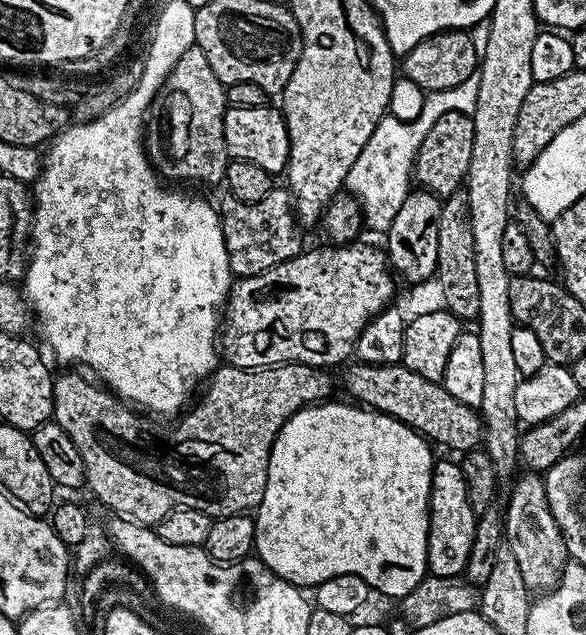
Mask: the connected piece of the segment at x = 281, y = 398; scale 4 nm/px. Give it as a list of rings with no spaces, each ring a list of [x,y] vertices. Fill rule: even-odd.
[[[285,362],[262,370],[242,370],[223,364],[207,379],[199,407],[188,409],[178,419],[179,427],[171,438],[150,438],[139,431],[136,411],[128,403],[98,381],[82,378],[79,372],[71,373],[75,374],[55,378],[53,420],[65,428],[69,440],[77,444],[81,460],[85,460],[86,489],[91,489],[112,510],[112,515],[138,519],[144,524],[163,518],[177,508],[197,508],[197,512],[205,512],[212,520],[254,511],[265,496],[271,446],[281,428],[303,407],[332,397],[331,378],[327,375],[330,373],[320,372],[313,366]]]

